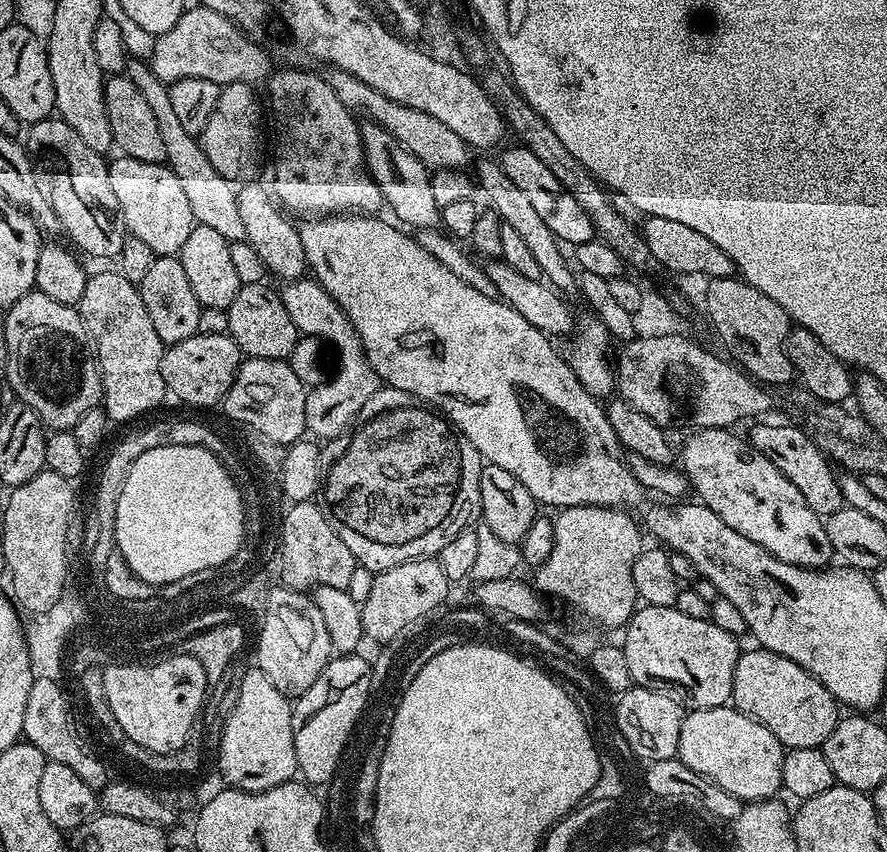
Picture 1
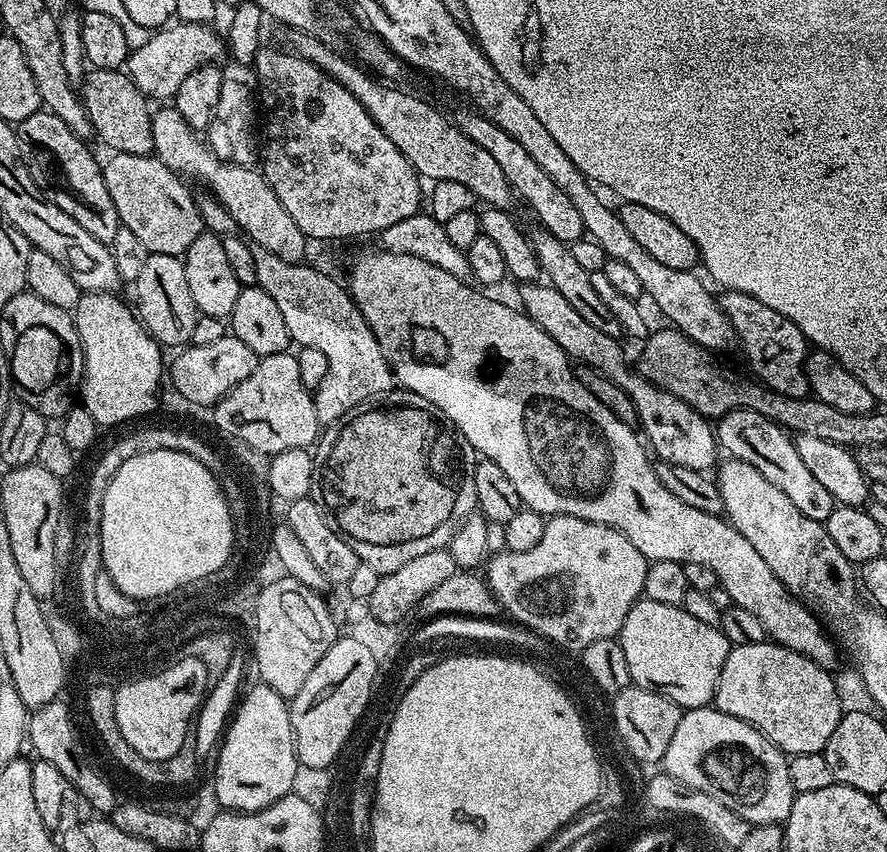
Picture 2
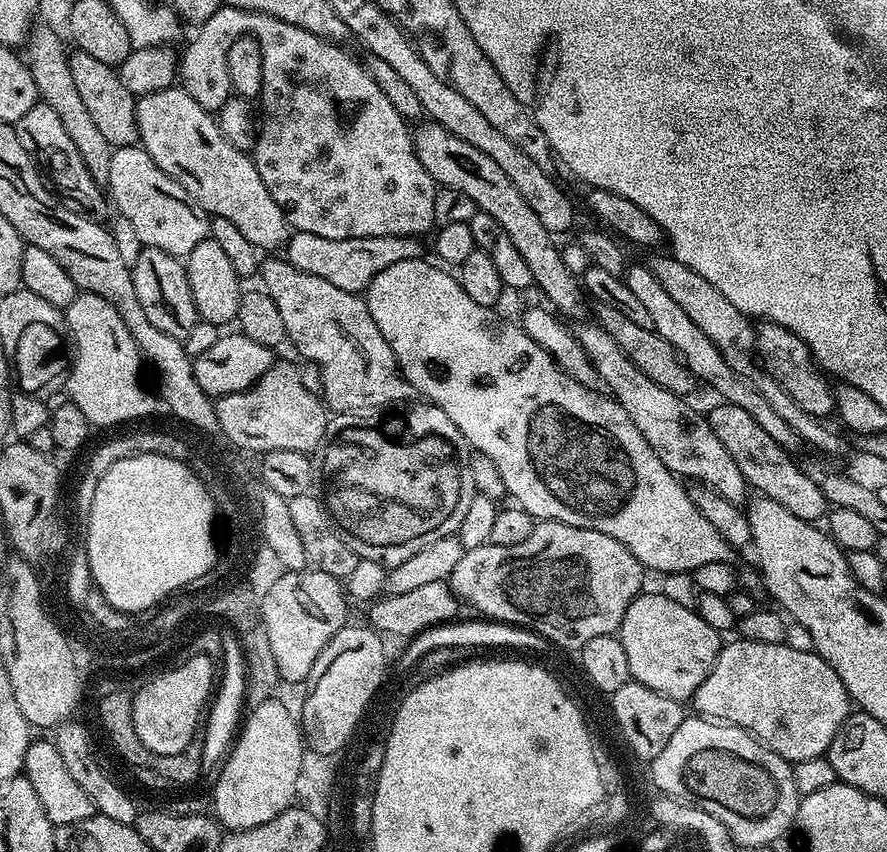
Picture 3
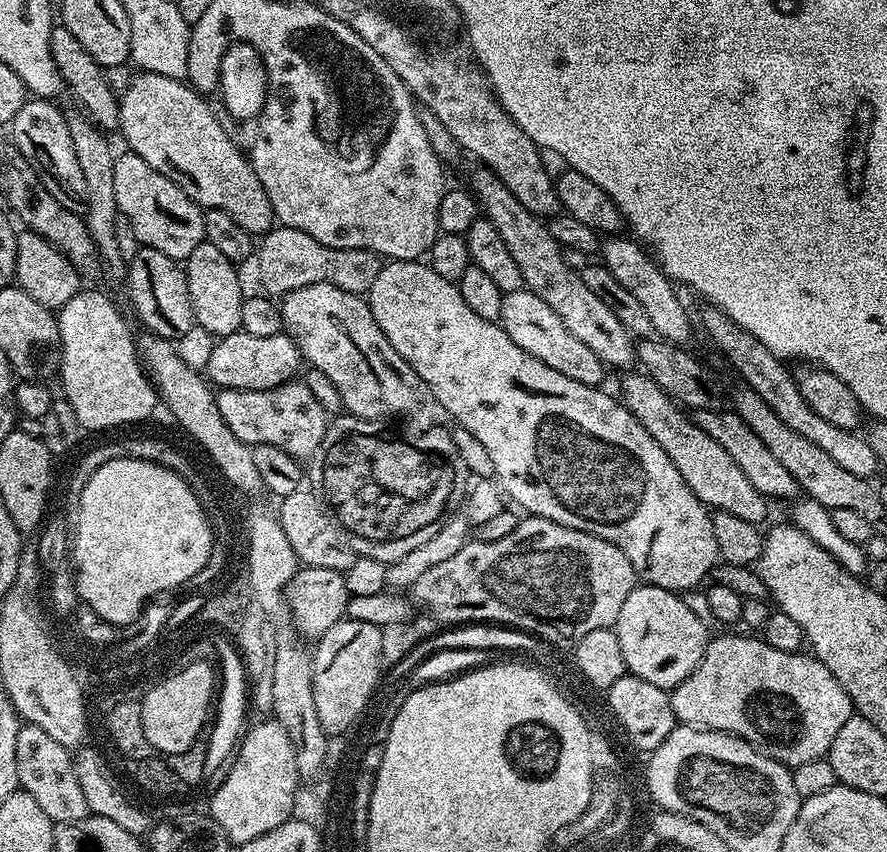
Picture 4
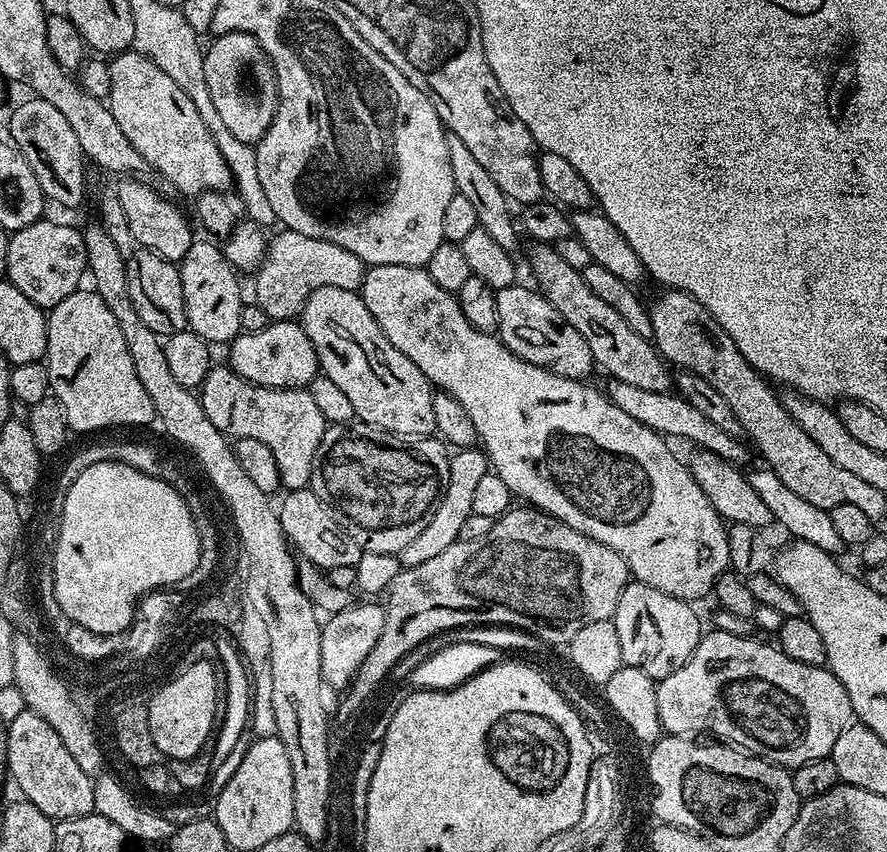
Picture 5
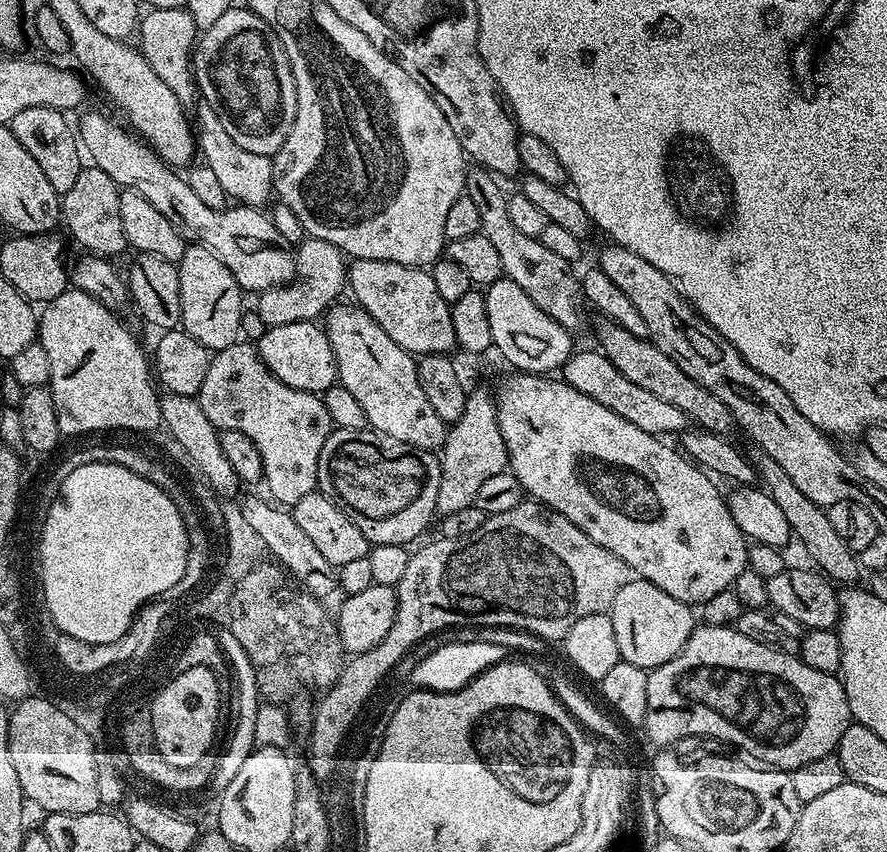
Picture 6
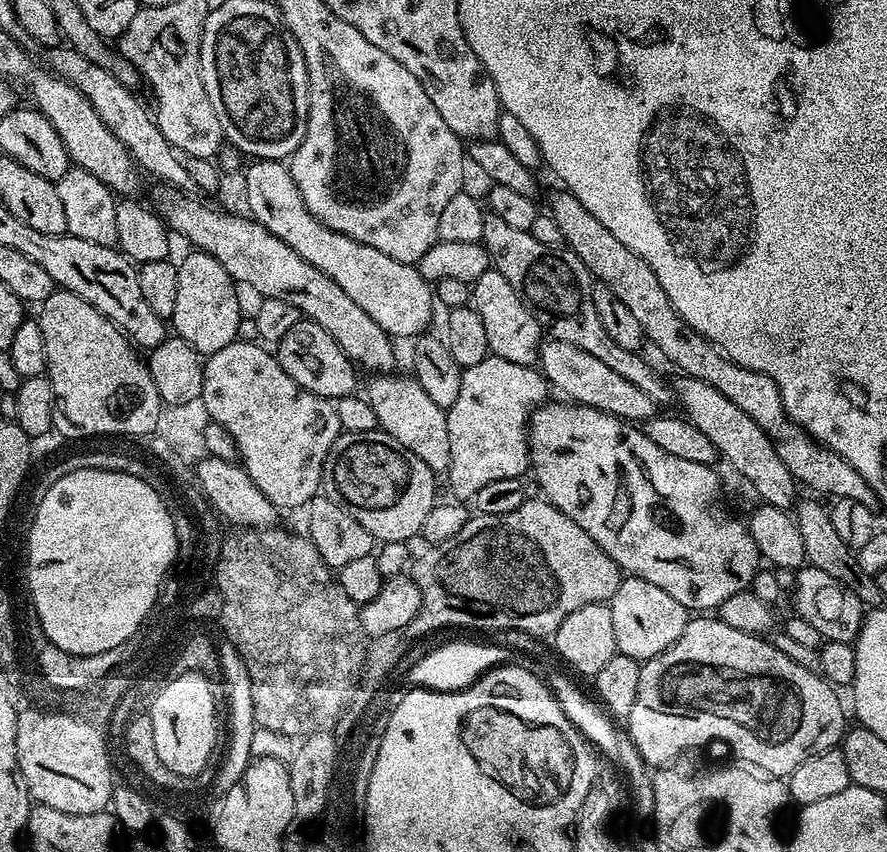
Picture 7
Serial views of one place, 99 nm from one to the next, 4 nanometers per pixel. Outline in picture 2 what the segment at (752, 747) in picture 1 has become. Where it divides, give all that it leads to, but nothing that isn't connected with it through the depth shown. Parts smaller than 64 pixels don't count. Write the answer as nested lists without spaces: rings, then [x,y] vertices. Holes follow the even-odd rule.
[[[705,706],[689,708],[681,715],[678,727],[674,729],[674,738],[670,738],[670,746],[666,746],[662,768],[678,778],[678,782],[694,790],[702,790],[702,794],[710,794],[710,798],[718,798],[726,810],[734,810],[734,814],[738,814],[738,818],[750,826],[779,825],[788,819],[794,795],[790,786],[788,761],[789,757],[772,745],[754,726],[718,711],[715,706]]]

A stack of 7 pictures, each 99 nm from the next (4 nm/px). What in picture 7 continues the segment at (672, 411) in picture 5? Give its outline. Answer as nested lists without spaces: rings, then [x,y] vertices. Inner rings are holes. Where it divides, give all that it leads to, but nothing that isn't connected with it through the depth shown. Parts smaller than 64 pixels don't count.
[[[551,338],[545,339],[540,346],[539,371],[553,389],[561,392],[561,397],[569,401],[584,404],[587,408],[597,408],[606,414],[616,416],[629,422],[647,422],[657,415],[658,405],[634,386],[634,382],[626,382],[622,374],[610,370],[606,362],[594,358],[586,350],[578,346],[570,346],[570,342],[562,342]]]

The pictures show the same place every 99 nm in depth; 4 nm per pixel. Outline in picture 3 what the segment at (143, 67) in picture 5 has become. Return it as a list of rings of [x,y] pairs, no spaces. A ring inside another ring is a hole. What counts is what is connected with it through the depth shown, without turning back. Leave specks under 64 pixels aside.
[[[171,86],[148,93],[136,101],[139,147],[154,158],[166,174],[170,174],[202,206],[209,217],[226,218],[258,250],[283,249],[290,235],[284,211],[270,198],[264,173],[251,160],[249,153],[235,148],[224,136],[213,113],[202,110],[183,88]]]

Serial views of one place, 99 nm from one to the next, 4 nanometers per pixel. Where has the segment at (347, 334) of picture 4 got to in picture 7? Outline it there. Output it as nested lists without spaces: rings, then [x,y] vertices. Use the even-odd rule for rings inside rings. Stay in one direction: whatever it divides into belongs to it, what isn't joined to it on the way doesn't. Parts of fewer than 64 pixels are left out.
[[[376,374],[368,384],[366,398],[370,406],[374,406],[374,414],[379,431],[385,432],[390,438],[402,442],[410,454],[418,454],[426,466],[437,474],[448,471],[450,462],[450,434],[446,430],[448,421],[445,409],[438,406],[422,390],[422,386],[411,375],[396,376],[397,374]]]

